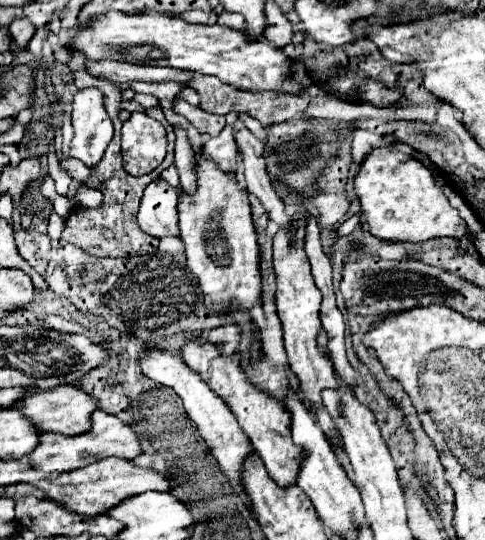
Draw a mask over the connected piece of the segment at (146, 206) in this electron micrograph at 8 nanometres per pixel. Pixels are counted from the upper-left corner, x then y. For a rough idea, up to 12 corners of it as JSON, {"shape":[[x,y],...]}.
{"shape":[[153,179],[139,227],[153,237],[179,235],[177,189]]}

